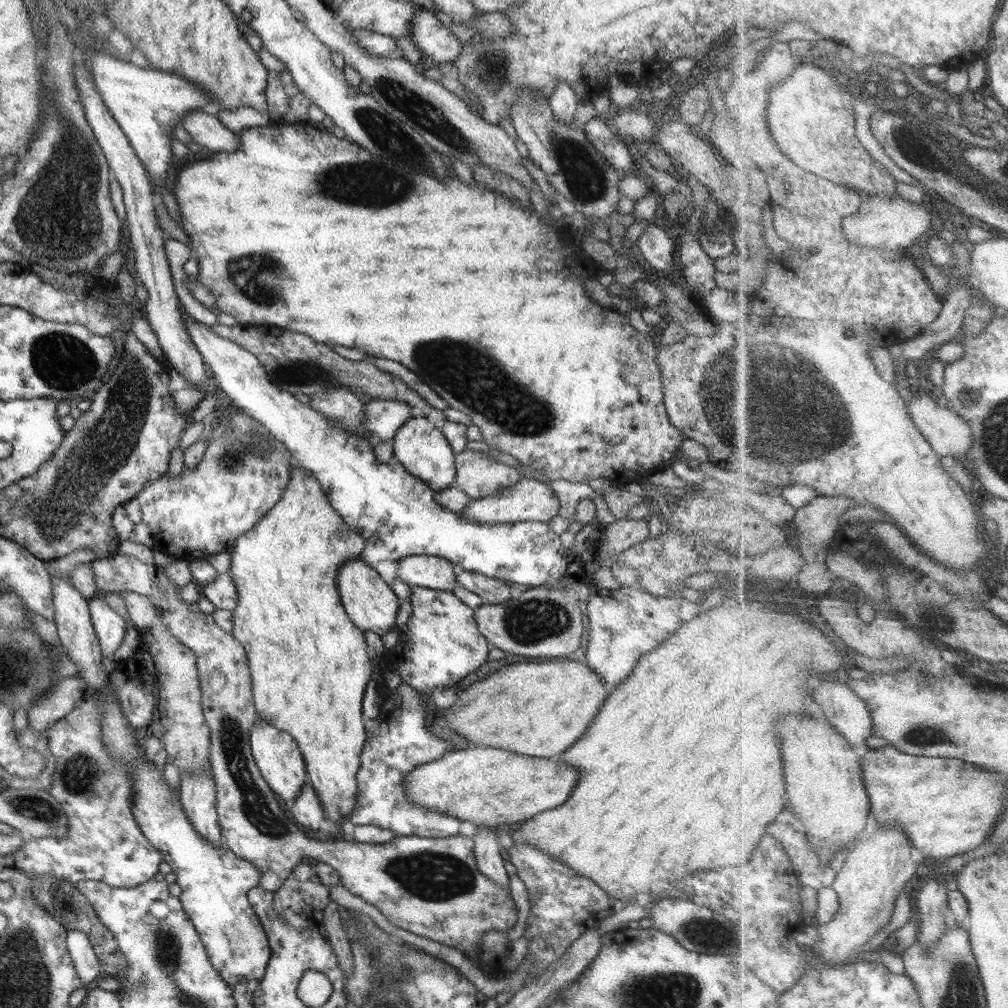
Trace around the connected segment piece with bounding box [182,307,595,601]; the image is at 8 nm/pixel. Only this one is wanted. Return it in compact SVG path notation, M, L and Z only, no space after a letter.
M182 307L183 320L192 343L200 353L202 359L212 369L213 386L224 391L232 401L232 407L240 408L248 416L262 423L268 434L284 443L291 452L294 465L305 468L320 483L321 490L336 510L340 520L344 521L347 529L364 539L365 547L361 558L371 566L382 561L397 561L403 556L439 556L449 560L452 564L461 566L470 572L478 572L490 578L514 584L526 584L530 587L554 588L562 586L568 588L574 600L587 600L594 592L595 583L585 576L580 557L568 552L548 523L544 522L515 522L502 524L482 524L478 521L466 519L464 515L449 511L435 498L435 490L428 487L422 479L411 475L399 460L388 463L378 462L374 454L374 446L368 439L352 435L343 428L330 424L329 420L314 410L308 403L302 404L286 390L281 390L266 373L264 365L245 348L236 342L215 334L210 326L202 325L192 320Z

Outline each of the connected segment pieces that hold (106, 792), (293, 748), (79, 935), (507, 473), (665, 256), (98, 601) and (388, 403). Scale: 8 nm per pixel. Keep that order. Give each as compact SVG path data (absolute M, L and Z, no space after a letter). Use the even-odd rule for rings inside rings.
M93 693L88 694L75 705L74 709L45 730L47 748L55 759L57 767L52 781L42 789L64 810L68 816L68 835L66 837L32 837L24 846L14 851L13 866L31 875L54 876L59 880L76 884L82 880L98 880L111 887L134 888L153 879L159 872L164 855L150 845L140 831L138 821L134 820L133 807L135 792L132 787L133 776L119 768L110 758L103 742L102 709Z
M259 719L252 726L249 744L257 768L273 792L284 801L299 798L302 788L308 784L308 774L301 751L292 736Z
M68 930L66 932L66 946L72 964L78 972L78 978L87 985L87 988L92 988L95 980L104 975L104 970L103 963L98 960L88 935L82 931Z
M470 449L455 453L455 482L471 499L494 495L520 483L518 469Z
M646 226L644 232L638 236L636 243L642 252L646 263L658 271L664 270L670 274L670 270L676 270L674 264L674 252L676 242L668 236L666 230L658 226Z
M99 595L88 600L89 613L96 636L102 650L102 656L112 657L114 652L120 648L127 626L130 623L124 620L110 605Z
M373 399L364 405L364 430L379 441L389 441L415 413L412 406L396 400Z

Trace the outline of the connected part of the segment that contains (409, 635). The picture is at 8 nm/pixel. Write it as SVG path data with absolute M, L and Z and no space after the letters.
M410 586L412 612L406 623L400 625L400 654L402 663L398 664L399 674L404 683L429 697L434 690L458 689L458 682L468 674L476 672L488 661L488 652L492 646L478 630L474 619L474 609L458 599L453 591L439 591L420 586Z

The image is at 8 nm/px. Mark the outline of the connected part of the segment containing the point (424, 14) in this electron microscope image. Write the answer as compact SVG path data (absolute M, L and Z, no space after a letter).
M421 5L416 8L412 18L412 34L417 48L436 63L454 63L462 54L464 43L456 38L452 29Z

